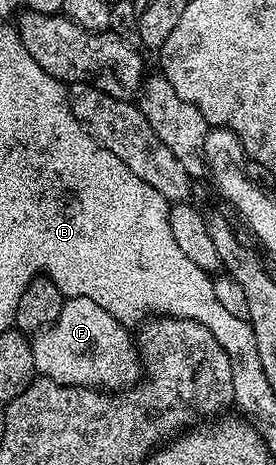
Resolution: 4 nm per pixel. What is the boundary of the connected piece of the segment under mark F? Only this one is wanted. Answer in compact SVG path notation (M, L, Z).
M72 298L69 304L64 304L61 316L57 316L52 326L31 338L31 347L36 371L62 386L122 392L141 378L139 352L132 331L88 298Z

